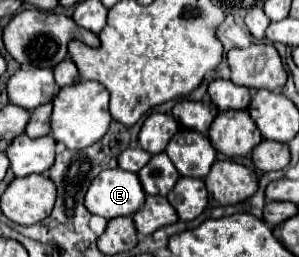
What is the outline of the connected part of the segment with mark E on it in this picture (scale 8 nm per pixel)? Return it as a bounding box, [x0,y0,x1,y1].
[86,168,146,218]

